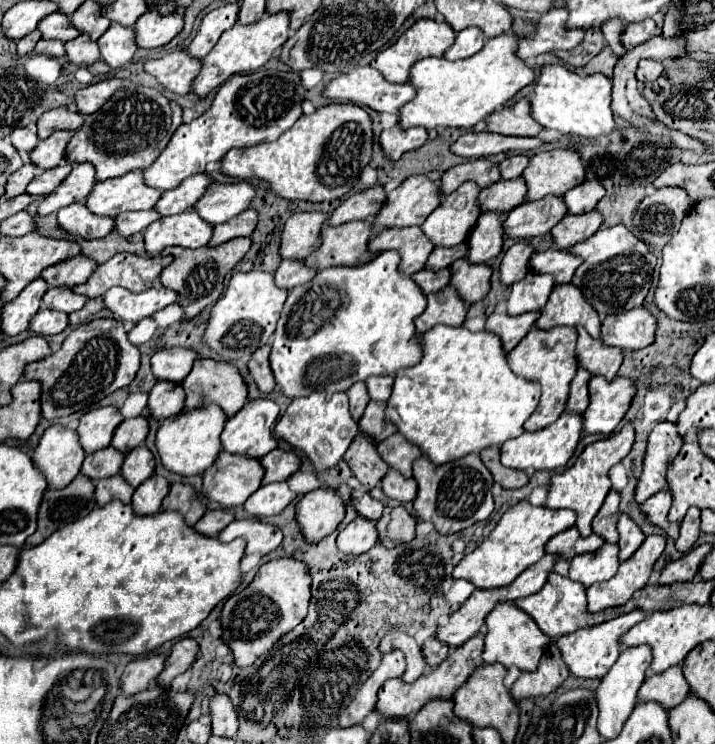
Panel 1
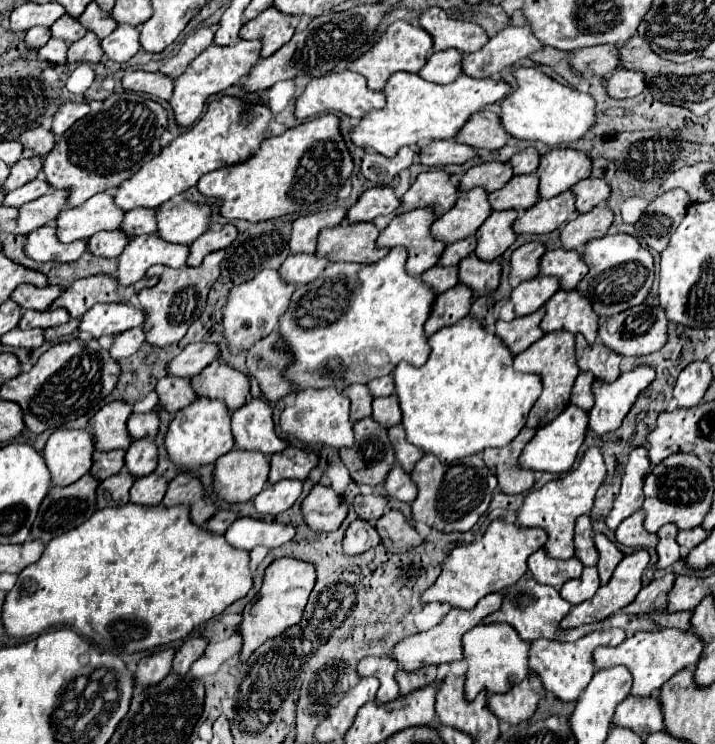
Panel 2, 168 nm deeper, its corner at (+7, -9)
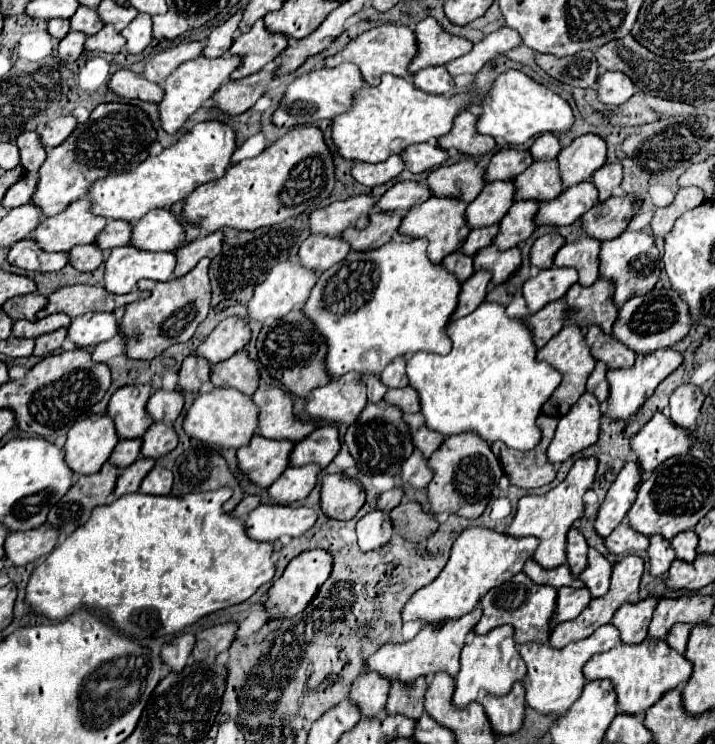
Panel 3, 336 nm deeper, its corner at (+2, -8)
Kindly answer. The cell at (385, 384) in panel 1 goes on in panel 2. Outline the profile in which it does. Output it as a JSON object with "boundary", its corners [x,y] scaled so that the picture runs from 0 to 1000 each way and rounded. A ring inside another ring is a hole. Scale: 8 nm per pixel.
{"boundary":[[[538,504],[513,515],[522,534],[541,534],[550,528],[550,504]]]}

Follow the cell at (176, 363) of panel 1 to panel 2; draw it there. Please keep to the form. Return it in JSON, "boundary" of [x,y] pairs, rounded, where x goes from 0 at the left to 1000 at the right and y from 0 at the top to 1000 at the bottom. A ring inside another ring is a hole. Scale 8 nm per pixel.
{"boundary":[[[270,461],[270,464],[262,464],[262,466],[234,491],[234,504],[267,509],[267,507],[273,507],[284,493],[290,493],[303,477],[306,477],[306,466],[298,464],[298,461]]]}

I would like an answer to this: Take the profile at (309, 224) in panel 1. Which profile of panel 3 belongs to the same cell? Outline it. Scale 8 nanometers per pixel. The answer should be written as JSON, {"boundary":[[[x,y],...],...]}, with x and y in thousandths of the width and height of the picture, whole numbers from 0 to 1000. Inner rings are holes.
{"boundary":[[[515,261],[490,263],[484,269],[464,272],[434,288],[434,309],[439,315],[476,317],[490,304],[509,306],[509,301],[515,301],[515,290],[523,274],[526,274],[526,266]]]}

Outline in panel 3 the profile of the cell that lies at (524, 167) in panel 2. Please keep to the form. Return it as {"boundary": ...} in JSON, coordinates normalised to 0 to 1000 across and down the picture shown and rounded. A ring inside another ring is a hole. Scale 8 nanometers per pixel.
{"boundary":[[[758,180],[755,185],[750,185],[750,191],[741,199],[747,215],[775,215],[783,202],[786,194],[775,180]]]}

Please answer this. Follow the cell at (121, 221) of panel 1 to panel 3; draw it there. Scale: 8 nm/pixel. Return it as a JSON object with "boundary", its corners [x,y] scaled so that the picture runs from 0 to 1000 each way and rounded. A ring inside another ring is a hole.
{"boundary":[[[123,328],[123,331],[101,333],[95,339],[95,349],[98,349],[98,358],[103,358],[106,363],[129,366],[129,363],[134,363],[143,355],[145,341],[131,328]]]}

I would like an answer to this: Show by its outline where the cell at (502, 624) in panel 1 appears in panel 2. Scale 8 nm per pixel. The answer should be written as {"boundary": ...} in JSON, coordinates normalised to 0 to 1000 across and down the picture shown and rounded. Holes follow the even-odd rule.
{"boundary":[[[670,837],[648,856],[648,880],[653,886],[653,907],[650,907],[650,929],[653,940],[659,942],[670,929],[690,929],[690,931],[709,931],[717,921],[731,915],[740,907],[737,897],[737,878],[743,867],[731,862],[720,845],[709,837]]]}

